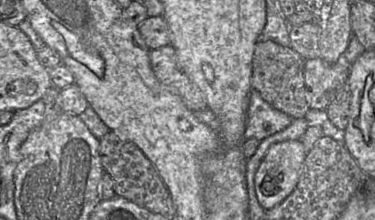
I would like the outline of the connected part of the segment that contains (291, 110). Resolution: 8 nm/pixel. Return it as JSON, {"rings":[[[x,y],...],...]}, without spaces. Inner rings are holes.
{"rings":[[[258,40],[252,57],[251,87],[272,107],[292,119],[304,118],[308,109],[304,87],[304,60],[290,47],[272,40]]]}

